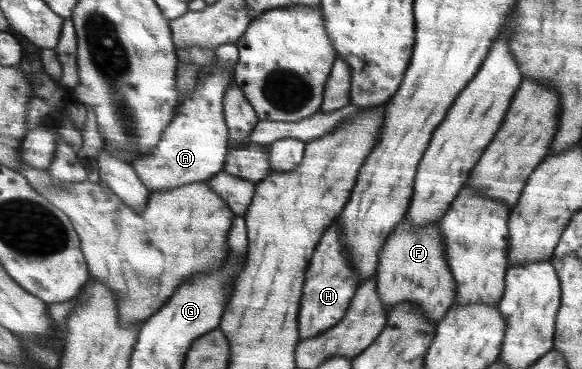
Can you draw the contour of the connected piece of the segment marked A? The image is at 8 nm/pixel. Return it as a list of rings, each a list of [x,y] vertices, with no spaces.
[[[187,46],[187,49],[179,50],[182,63],[209,69],[211,72],[204,77],[198,77],[193,92],[184,97],[178,116],[164,134],[159,148],[133,162],[140,179],[148,185],[151,192],[175,189],[192,182],[205,182],[223,172],[227,165],[227,156],[231,150],[230,130],[226,121],[226,97],[235,77],[233,70],[215,68],[217,54],[217,48],[202,46]]]

